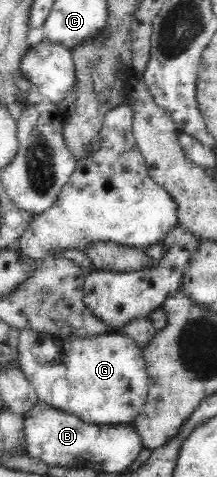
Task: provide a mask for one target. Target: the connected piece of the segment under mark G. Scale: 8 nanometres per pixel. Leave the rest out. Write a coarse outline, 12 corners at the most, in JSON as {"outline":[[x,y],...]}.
{"outline":[[19,332],[39,400],[96,425],[145,406],[143,350],[121,332]]}

